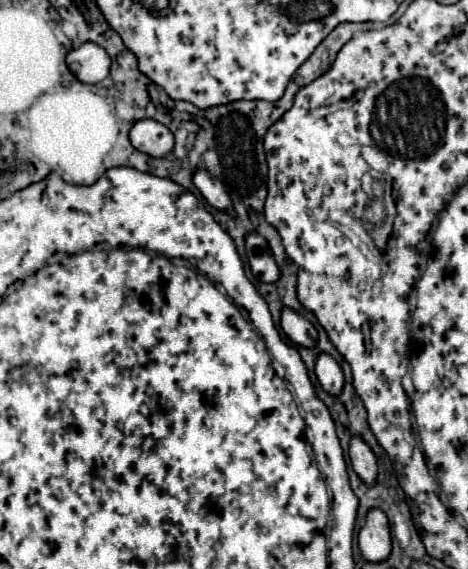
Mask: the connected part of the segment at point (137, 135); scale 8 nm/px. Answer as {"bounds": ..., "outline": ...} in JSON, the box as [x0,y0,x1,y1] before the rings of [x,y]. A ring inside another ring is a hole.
{"bounds":[129,118,173,156],"outline":[[[151,118],[137,120],[131,126],[129,138],[137,150],[141,150],[149,156],[165,156],[165,154],[169,154],[169,150],[173,150],[171,130]]]}

